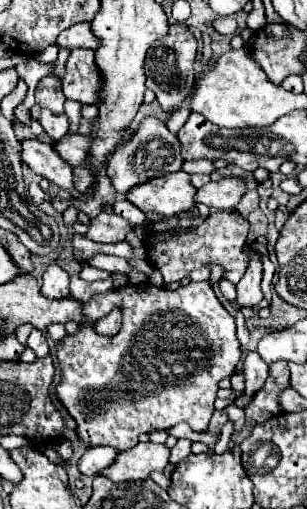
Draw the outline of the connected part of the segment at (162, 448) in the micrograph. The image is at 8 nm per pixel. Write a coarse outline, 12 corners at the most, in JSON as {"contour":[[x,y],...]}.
{"contour":[[138,443],[100,471],[110,481],[148,479],[164,471],[170,449]]}

